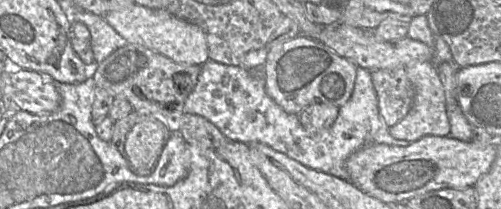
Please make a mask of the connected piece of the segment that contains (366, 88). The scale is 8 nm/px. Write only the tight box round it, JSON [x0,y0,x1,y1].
[185,60,411,181]

